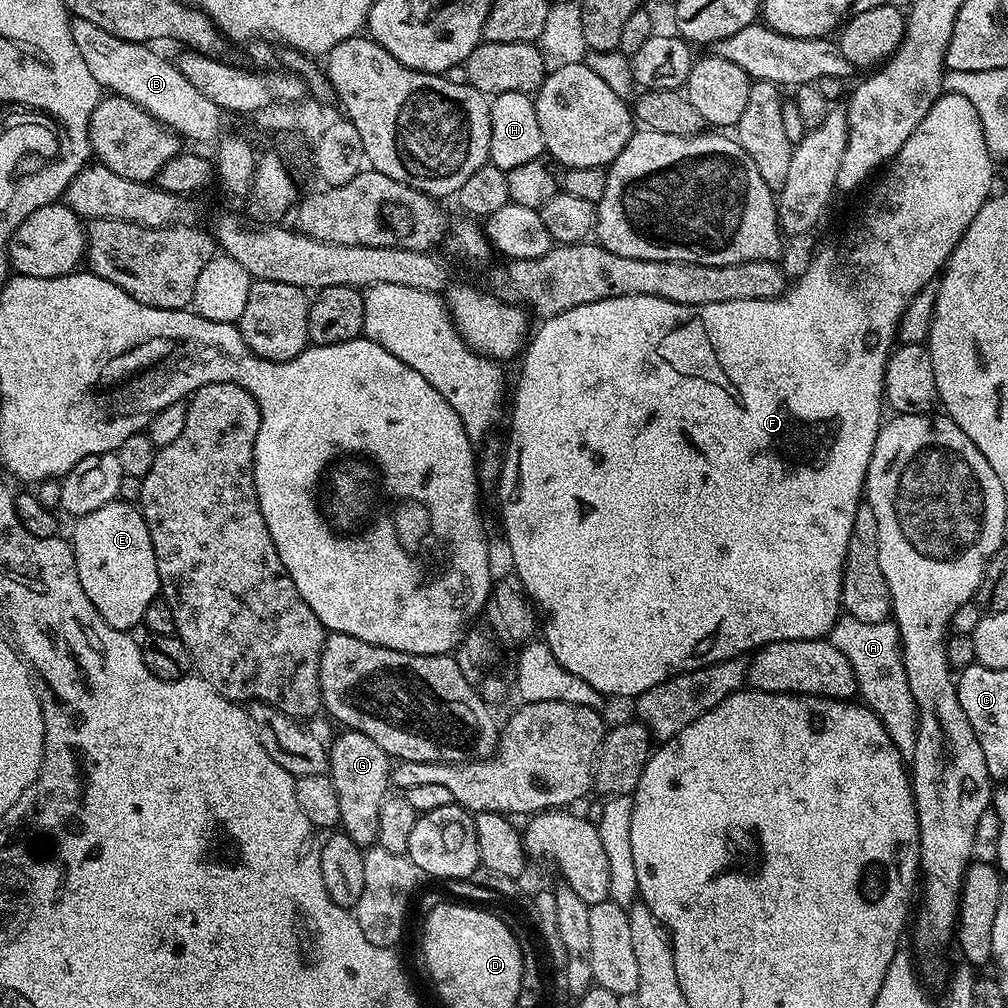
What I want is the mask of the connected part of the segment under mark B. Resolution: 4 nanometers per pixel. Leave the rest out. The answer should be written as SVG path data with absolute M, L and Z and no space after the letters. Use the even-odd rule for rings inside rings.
M77 19L72 20L72 37L74 46L78 46L78 54L82 54L84 68L94 74L101 89L126 97L185 139L208 142L221 135L223 109L191 85L179 65L164 58L154 50L155 47L117 38L94 26L94 22Z

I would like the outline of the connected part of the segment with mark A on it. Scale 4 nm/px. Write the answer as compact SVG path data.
M842 614L829 632L828 638L838 650L846 654L851 669L854 670L857 693L861 701L886 726L891 741L906 762L914 754L917 741L917 704L906 678L903 653L900 647L900 633L893 621L882 623L864 622L847 614Z

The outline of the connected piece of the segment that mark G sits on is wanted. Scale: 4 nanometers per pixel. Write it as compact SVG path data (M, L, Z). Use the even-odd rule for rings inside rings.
M351 730L341 733L328 748L327 771L327 775L332 778L338 824L354 843L372 846L376 844L378 834L378 814L382 810L382 802L390 792L390 777L394 764L386 750L382 750L382 746L374 742L374 738L366 738L366 734Z

